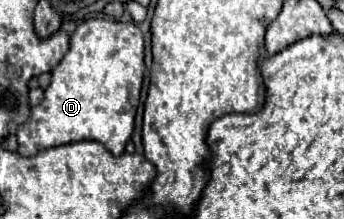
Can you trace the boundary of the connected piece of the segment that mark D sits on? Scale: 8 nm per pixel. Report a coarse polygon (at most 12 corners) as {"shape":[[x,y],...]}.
{"shape":[[86,20],[18,128],[18,154],[120,156],[144,80],[134,22]]}

